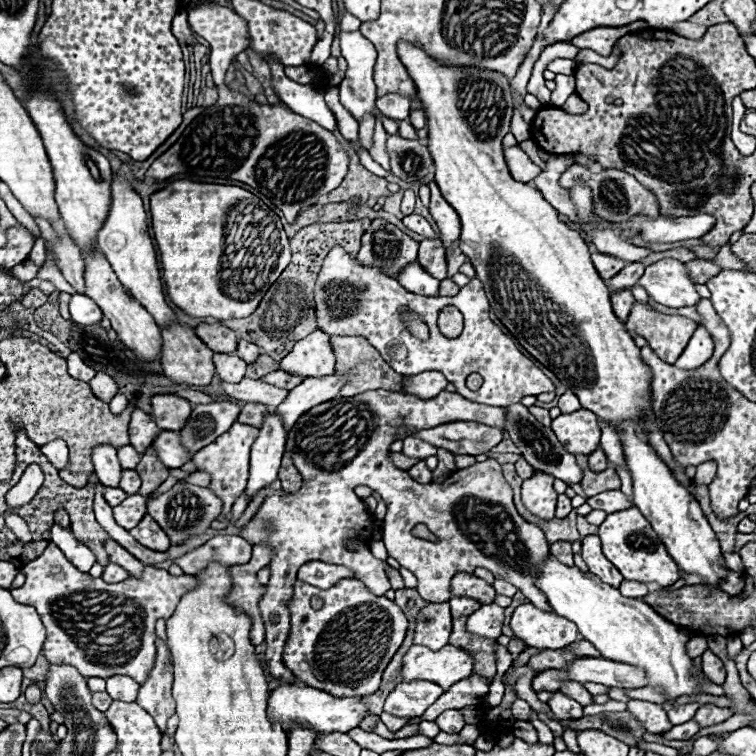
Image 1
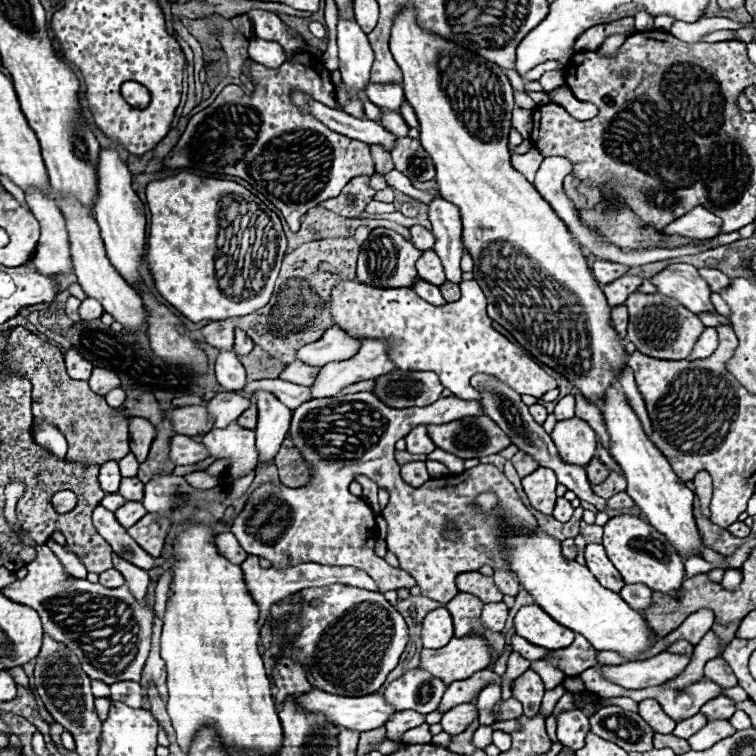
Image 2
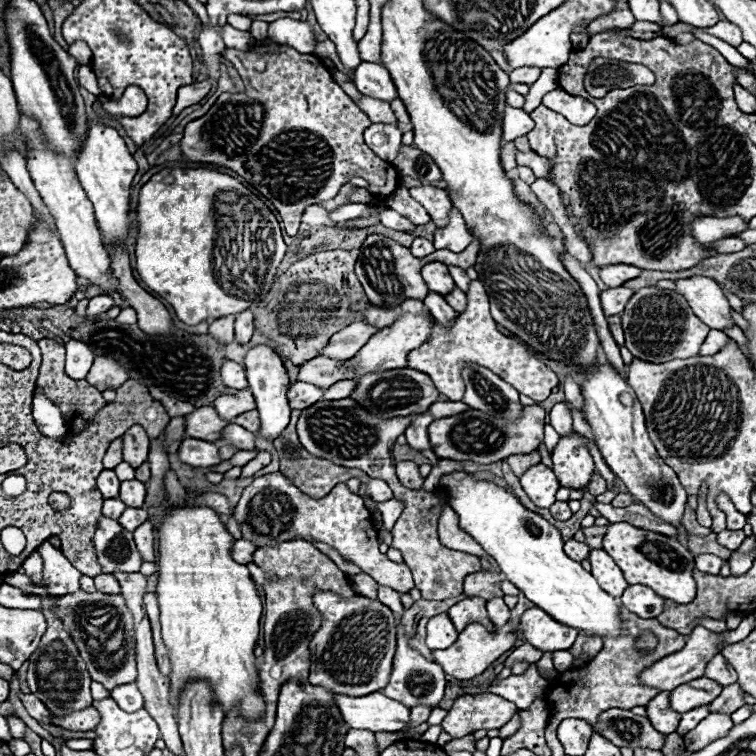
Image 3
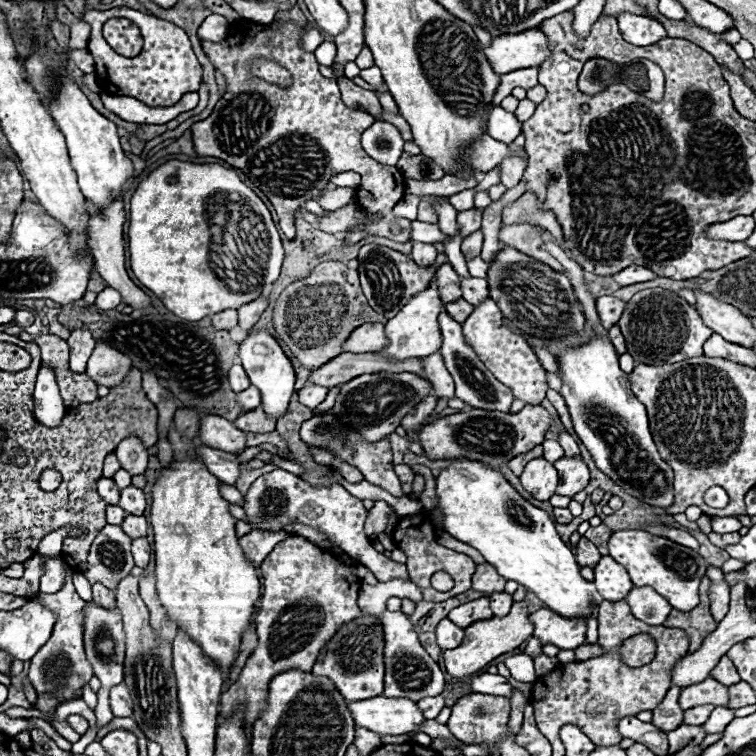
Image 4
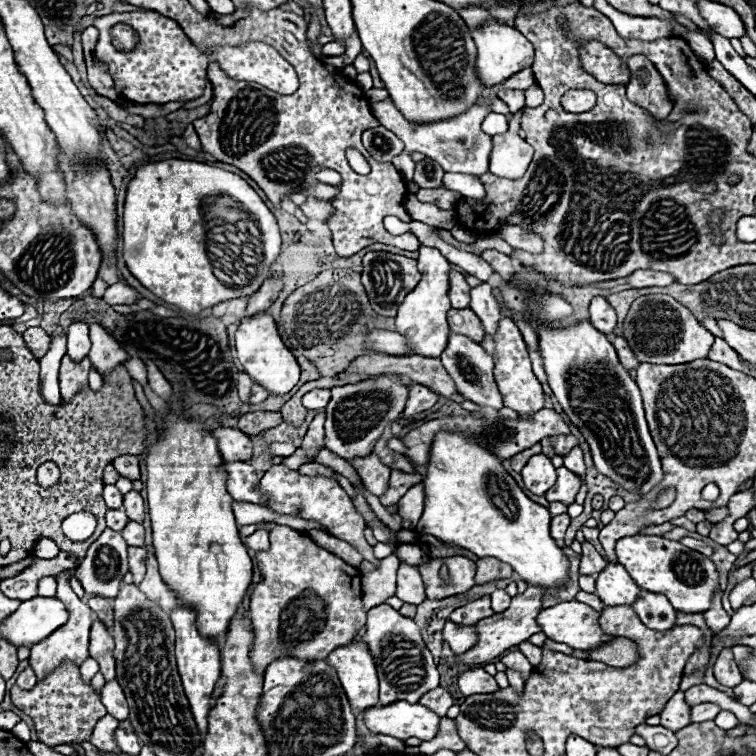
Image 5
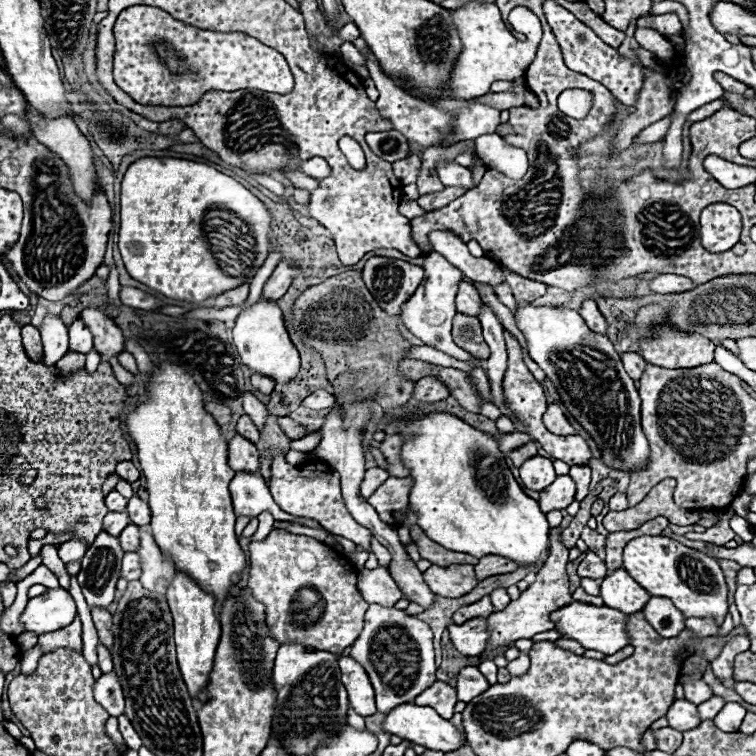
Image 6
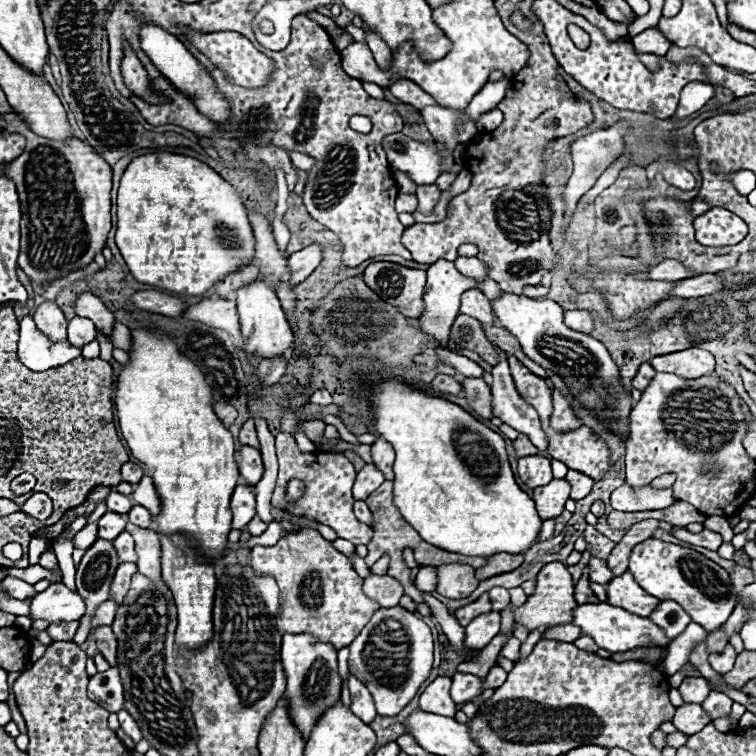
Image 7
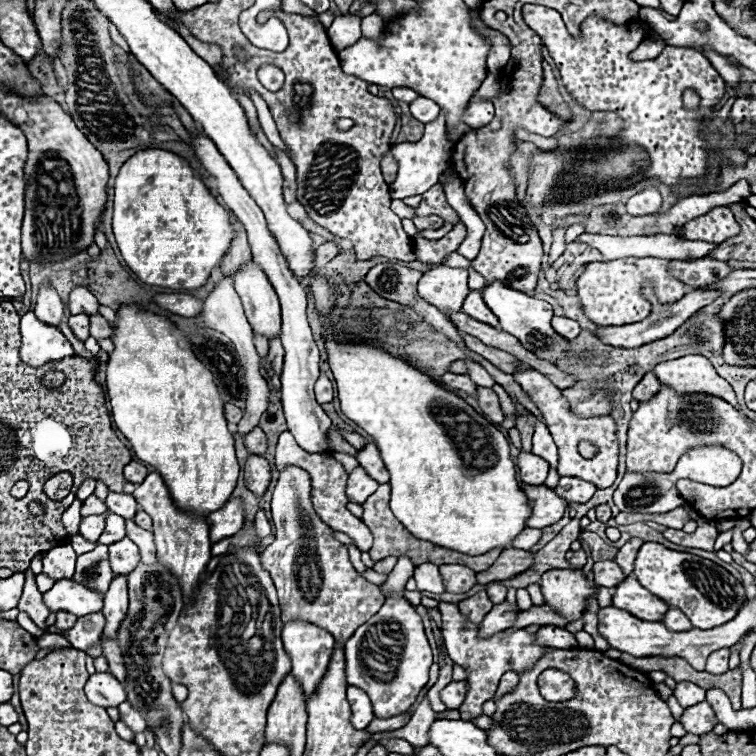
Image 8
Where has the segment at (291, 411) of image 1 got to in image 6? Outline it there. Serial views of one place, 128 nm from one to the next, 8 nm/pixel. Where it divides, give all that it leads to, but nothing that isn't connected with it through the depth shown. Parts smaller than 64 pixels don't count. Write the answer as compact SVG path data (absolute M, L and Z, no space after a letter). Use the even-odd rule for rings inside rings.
M430 252L424 258L424 280L420 282L420 286L416 288L416 292L402 304L402 312L400 318L404 322L404 326L416 336L420 338L424 344L432 344L432 348L440 348L440 352L448 352L448 356L458 358L458 360L468 360L470 354L462 348L458 348L450 336L450 328L452 328L452 316L456 314L454 308L454 296L458 292L458 282L464 280L464 274L452 266L444 256L440 256L438 252Z

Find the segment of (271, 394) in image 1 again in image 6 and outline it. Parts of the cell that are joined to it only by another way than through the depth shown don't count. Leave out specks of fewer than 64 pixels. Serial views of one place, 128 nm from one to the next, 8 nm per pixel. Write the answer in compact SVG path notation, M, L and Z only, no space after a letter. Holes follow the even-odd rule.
M316 390L302 400L302 406L310 408L310 410L324 410L324 408L332 408L334 402L336 402L334 394L326 392L326 390Z

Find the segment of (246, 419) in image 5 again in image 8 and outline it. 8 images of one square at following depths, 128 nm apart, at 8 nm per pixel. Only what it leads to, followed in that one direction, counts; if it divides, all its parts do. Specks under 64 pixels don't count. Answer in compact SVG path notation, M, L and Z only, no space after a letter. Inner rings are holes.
M258 426L252 428L252 432L248 432L244 436L244 446L246 446L246 450L250 454L264 456L264 452L266 452L266 436L264 436L264 432ZM330 430L328 432L328 446L330 446L330 450L332 452L346 452L346 454L350 454L350 456L356 456L356 448L354 446L350 446L336 430Z

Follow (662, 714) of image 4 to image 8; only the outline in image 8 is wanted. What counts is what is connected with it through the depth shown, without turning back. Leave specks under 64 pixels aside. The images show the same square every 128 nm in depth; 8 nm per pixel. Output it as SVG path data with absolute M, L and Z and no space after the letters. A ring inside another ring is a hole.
M700 702L700 704L694 704L692 708L686 708L682 718L680 718L680 724L684 726L686 732L690 734L704 734L704 732L710 732L718 720L710 708L708 702Z

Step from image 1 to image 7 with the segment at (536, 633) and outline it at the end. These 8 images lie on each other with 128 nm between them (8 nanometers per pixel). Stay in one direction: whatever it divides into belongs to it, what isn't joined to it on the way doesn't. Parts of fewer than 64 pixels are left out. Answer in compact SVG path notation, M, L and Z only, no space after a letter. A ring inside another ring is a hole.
M606 602L600 604L580 604L572 610L572 624L580 628L582 636L592 636L592 640L596 642L598 648L604 648L608 652L626 652L626 650L634 650L634 648L646 648L646 646L662 646L666 648L670 644L670 640L666 638L664 630L658 628L656 624L650 622L650 618L642 618L636 616L632 612L626 612L618 606L610 606Z

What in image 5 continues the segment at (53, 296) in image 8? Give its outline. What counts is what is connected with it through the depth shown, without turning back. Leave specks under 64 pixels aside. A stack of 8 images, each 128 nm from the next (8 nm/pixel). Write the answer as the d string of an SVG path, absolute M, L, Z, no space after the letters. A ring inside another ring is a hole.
M54 336L50 352L40 358L40 394L46 404L60 404L60 388L58 388L58 368L60 360L66 354L66 336Z

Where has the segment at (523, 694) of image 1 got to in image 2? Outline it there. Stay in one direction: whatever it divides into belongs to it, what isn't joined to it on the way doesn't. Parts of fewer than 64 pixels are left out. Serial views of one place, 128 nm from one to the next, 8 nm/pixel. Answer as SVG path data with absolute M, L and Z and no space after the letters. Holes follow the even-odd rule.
M484 668L484 670L472 674L472 676L466 678L466 680L456 680L456 682L452 682L452 684L446 688L444 696L442 696L438 710L440 710L440 712L448 712L450 708L454 708L454 706L458 706L458 704L464 704L464 702L472 704L472 702L476 702L478 694L480 694L482 688L486 688L488 684L500 684L500 686L502 686L502 684L504 684L504 676L498 676L494 670Z

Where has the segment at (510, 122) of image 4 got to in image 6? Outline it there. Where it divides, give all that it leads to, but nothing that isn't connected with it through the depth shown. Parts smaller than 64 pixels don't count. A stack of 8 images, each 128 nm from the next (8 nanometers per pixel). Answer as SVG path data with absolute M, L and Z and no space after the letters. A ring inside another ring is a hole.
M472 104L468 108L456 110L456 140L478 138L482 134L494 134L500 126L500 110L486 104Z

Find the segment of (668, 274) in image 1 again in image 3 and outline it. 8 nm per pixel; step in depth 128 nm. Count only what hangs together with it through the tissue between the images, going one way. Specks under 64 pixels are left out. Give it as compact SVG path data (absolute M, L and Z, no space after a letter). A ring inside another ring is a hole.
M692 276L674 280L674 284L676 292L688 300L692 312L700 320L704 320L704 324L716 330L722 330L732 324L730 304L726 302L722 288L714 280L708 280L704 276Z

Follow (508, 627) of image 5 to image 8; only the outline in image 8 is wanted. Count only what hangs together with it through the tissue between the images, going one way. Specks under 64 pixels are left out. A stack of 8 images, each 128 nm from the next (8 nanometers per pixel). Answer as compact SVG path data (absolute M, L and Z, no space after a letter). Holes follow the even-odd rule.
M548 570L540 580L544 604L568 622L578 620L584 612L586 598L596 592L596 584L586 580L582 570Z

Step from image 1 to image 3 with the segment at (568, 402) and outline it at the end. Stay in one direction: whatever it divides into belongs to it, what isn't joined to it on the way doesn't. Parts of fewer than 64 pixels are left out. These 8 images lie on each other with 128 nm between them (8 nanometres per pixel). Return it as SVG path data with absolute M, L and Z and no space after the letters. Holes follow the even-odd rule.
M558 402L552 410L550 410L550 424L554 426L554 430L564 436L572 432L572 414L566 406L566 402Z

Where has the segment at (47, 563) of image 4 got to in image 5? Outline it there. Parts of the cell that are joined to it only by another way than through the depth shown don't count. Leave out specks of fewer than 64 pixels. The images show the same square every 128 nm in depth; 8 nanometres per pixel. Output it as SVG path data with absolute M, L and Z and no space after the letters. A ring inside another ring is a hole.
M54 576L42 578L38 584L38 594L40 596L54 596L56 594L56 578Z

